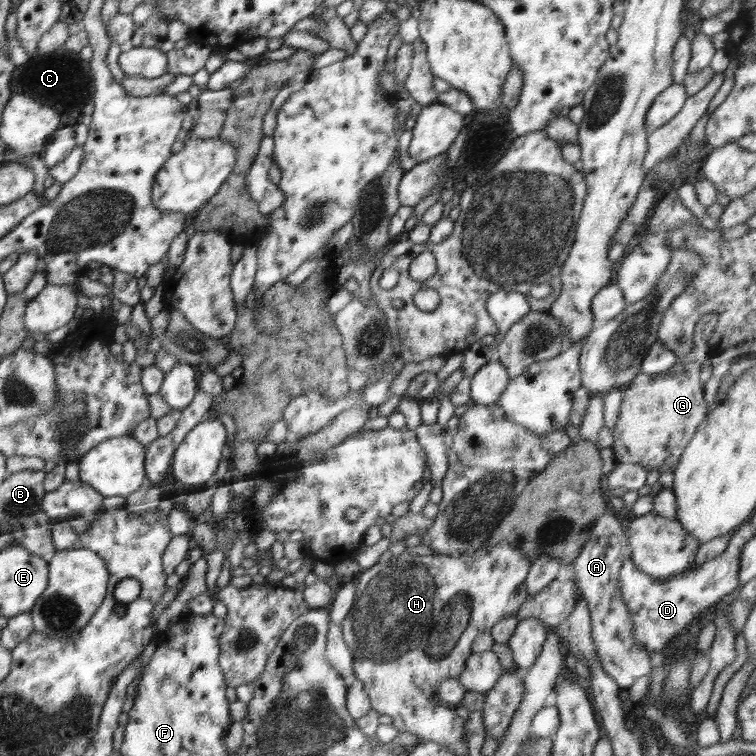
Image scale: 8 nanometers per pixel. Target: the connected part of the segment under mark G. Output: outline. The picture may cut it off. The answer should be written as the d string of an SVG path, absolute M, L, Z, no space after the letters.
M714 313L698 319L693 334L693 349L685 356L680 356L672 368L652 375L640 372L631 380L626 392L623 392L618 420L612 432L614 441L611 448L618 463L638 464L647 472L656 470L660 474L676 470L685 446L710 411L704 401L704 386L700 385L700 365L712 355L708 345L718 319L719 316Z

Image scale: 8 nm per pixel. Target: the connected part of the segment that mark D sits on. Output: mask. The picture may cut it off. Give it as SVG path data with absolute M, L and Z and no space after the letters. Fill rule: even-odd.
M749 520L737 528L726 550L691 570L673 577L651 577L635 567L629 553L624 550L624 560L619 570L618 580L620 596L630 613L633 622L635 641L638 641L649 652L662 652L678 634L684 632L692 622L700 618L708 608L721 601L724 596L732 594L739 584L741 550L748 540L754 537L754 526Z

